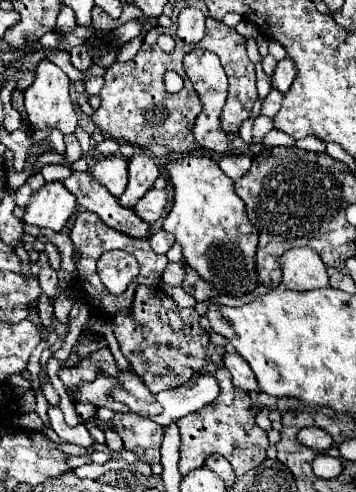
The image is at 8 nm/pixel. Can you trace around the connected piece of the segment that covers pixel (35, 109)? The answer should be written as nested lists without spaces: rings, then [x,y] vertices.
[[[43,58],[39,62],[35,80],[25,90],[25,110],[27,110],[27,118],[33,126],[33,130],[43,130],[49,126],[49,128],[59,128],[63,134],[73,134],[77,128],[77,112],[75,112],[75,104],[69,96],[69,78],[59,66],[55,66],[47,58]]]

